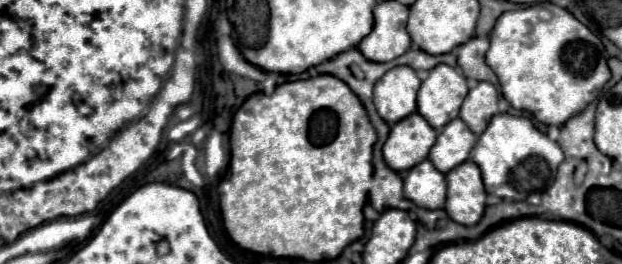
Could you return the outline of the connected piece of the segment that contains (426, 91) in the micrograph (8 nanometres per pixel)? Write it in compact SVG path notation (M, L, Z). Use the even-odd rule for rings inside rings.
M438 64L430 70L428 78L418 90L418 114L440 132L450 120L458 118L462 100L466 98L469 87L463 70L456 64Z

